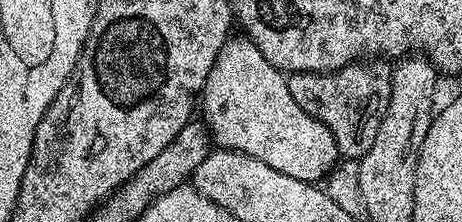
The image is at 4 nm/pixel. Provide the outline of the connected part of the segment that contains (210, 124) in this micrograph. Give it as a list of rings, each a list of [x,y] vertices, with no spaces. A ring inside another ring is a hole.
[[[229,37],[222,45],[214,65],[204,82],[202,103],[204,99],[203,122],[215,146],[229,151],[241,151],[250,157],[258,157],[258,161],[266,161],[273,165],[288,165],[284,163],[328,163],[337,158],[338,152],[334,147],[334,137],[322,121],[314,121],[306,109],[294,102],[290,97],[290,89],[285,72],[278,70],[247,37]]]

